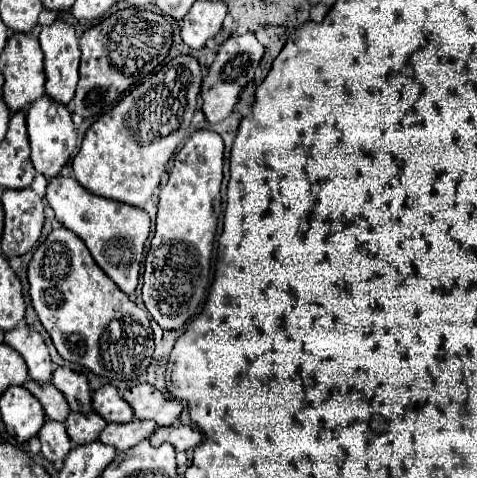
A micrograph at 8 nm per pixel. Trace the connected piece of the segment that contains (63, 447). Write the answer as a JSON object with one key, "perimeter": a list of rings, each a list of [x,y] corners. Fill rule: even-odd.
{"perimeter":[[[45,420],[43,428],[39,430],[39,440],[41,440],[41,452],[49,462],[65,460],[65,456],[71,450],[71,438],[67,436],[63,422]]]}

